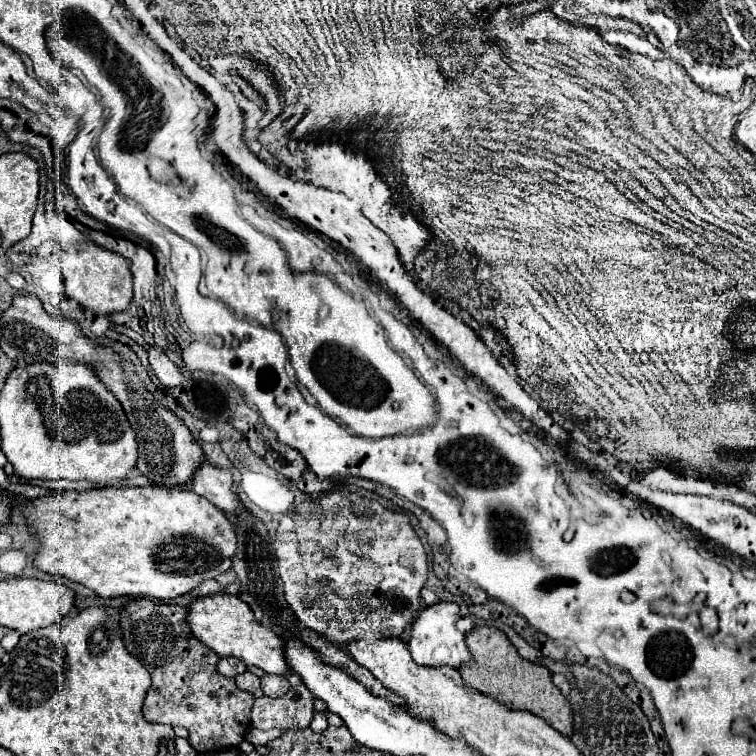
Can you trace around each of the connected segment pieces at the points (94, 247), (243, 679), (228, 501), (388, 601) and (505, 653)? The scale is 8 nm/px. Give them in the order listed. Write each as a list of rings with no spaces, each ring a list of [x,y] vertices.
[[[81,242],[71,246],[61,256],[63,276],[67,296],[75,298],[83,308],[91,310],[93,314],[113,314],[125,310],[133,298],[133,278],[127,260],[95,242]]]
[[[243,672],[243,674],[239,674],[239,676],[235,678],[235,682],[237,682],[237,686],[239,686],[241,690],[251,692],[253,696],[263,696],[263,690],[261,690],[261,686],[259,686],[259,678],[257,678],[255,674]]]
[[[203,462],[191,480],[191,490],[205,496],[217,508],[235,514],[241,508],[237,494],[233,492],[233,476],[229,470],[217,468],[211,462]]]
[[[333,492],[333,494],[319,496],[319,498],[311,498],[311,500],[303,502],[303,504],[299,504],[293,512],[289,512],[289,514],[285,514],[281,518],[281,524],[277,528],[273,546],[275,546],[277,560],[279,560],[279,574],[281,574],[281,580],[285,584],[285,600],[289,602],[289,606],[295,612],[297,620],[303,626],[323,634],[329,642],[333,642],[339,648],[345,648],[347,642],[359,638],[363,632],[375,632],[377,636],[401,636],[405,626],[411,624],[411,620],[415,618],[415,614],[421,608],[419,590],[425,586],[425,580],[427,580],[427,554],[425,554],[425,548],[423,548],[421,540],[417,538],[415,530],[411,528],[409,518],[405,514],[399,514],[399,512],[383,508],[377,500],[363,498],[363,496],[355,494],[355,492]]]
[[[477,624],[465,636],[465,640],[467,640],[467,648],[471,652],[471,660],[469,660],[469,664],[463,664],[459,668],[459,672],[469,686],[477,688],[485,696],[501,700],[503,704],[507,704],[515,710],[529,710],[535,716],[549,722],[563,736],[571,736],[569,700],[551,682],[551,672],[545,666],[533,664],[533,662],[525,660],[523,656],[519,656],[519,652],[509,642],[509,638],[499,628],[493,628],[493,626]]]

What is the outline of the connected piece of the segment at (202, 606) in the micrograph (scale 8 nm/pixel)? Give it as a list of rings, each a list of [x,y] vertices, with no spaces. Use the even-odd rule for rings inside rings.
[[[215,592],[211,596],[203,596],[203,598],[193,600],[191,606],[189,606],[189,612],[187,612],[187,622],[189,622],[189,628],[191,628],[193,636],[199,638],[211,650],[215,650],[221,658],[235,656],[235,658],[241,658],[247,666],[257,666],[257,668],[261,668],[263,672],[269,672],[269,674],[287,674],[287,672],[291,672],[291,668],[289,668],[289,664],[283,656],[283,644],[285,644],[283,638],[277,636],[271,628],[261,626],[253,618],[251,608],[245,602],[241,602],[237,596],[231,596],[227,592]]]

